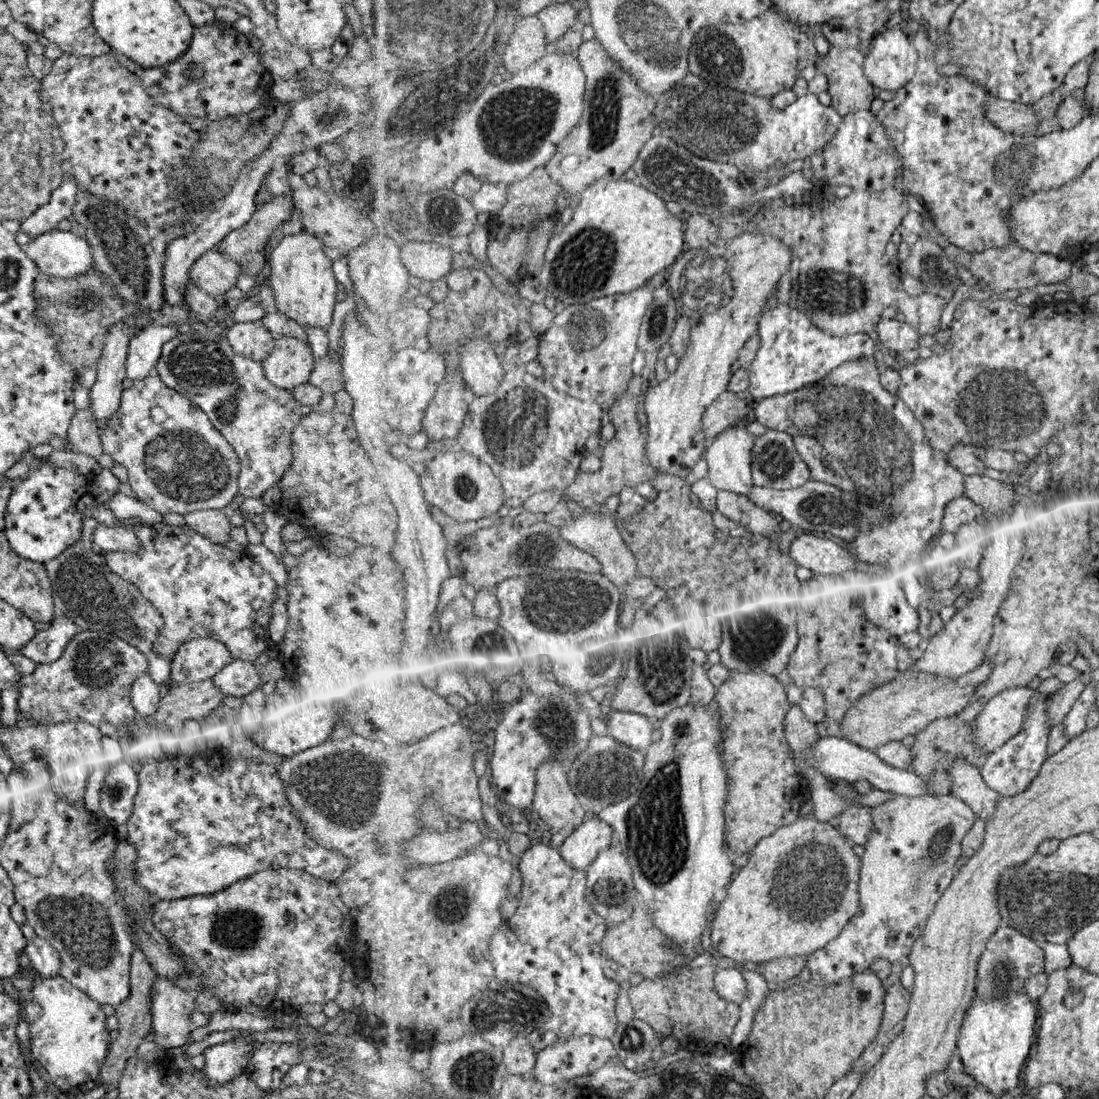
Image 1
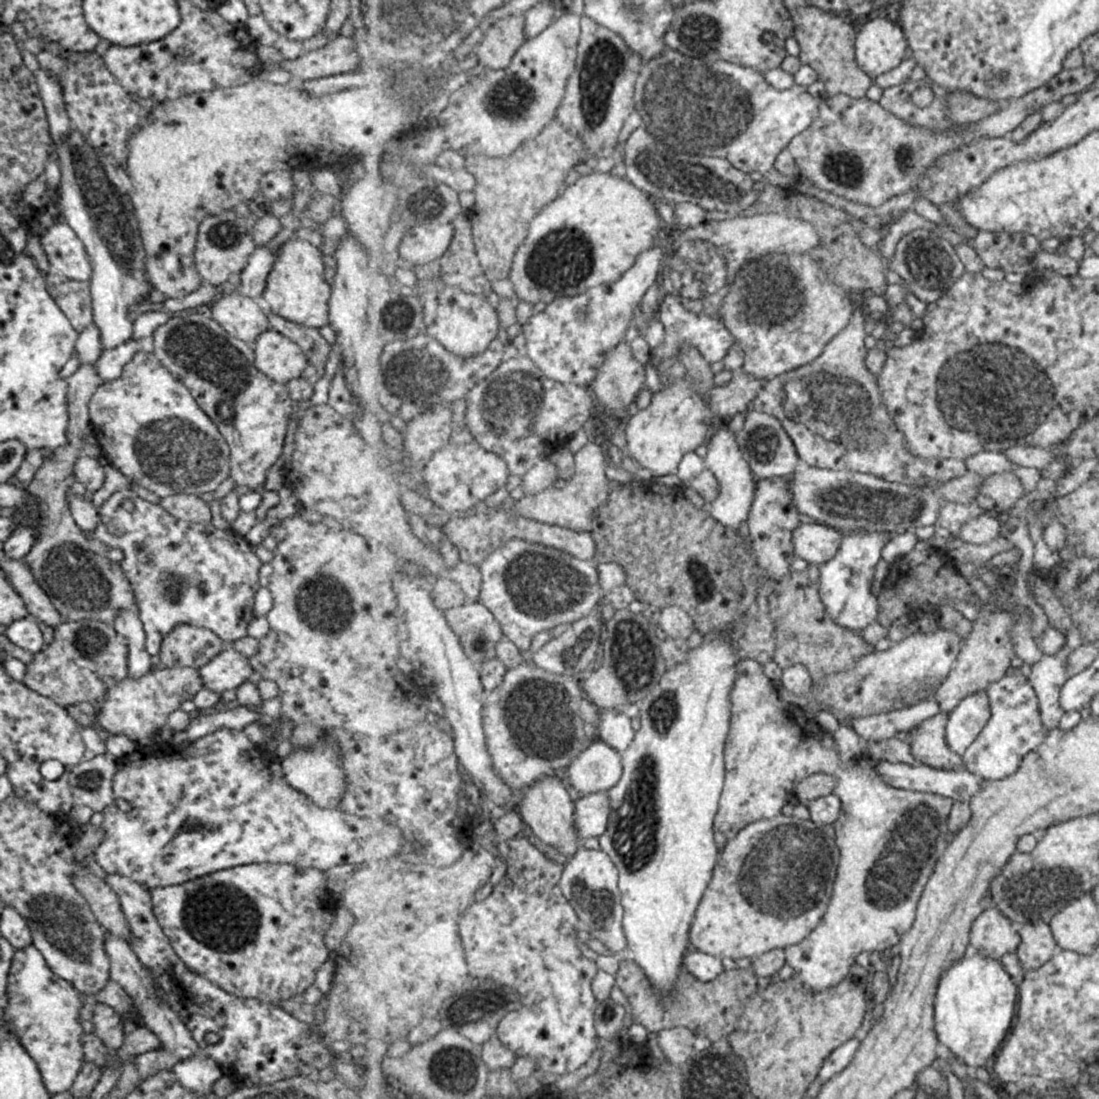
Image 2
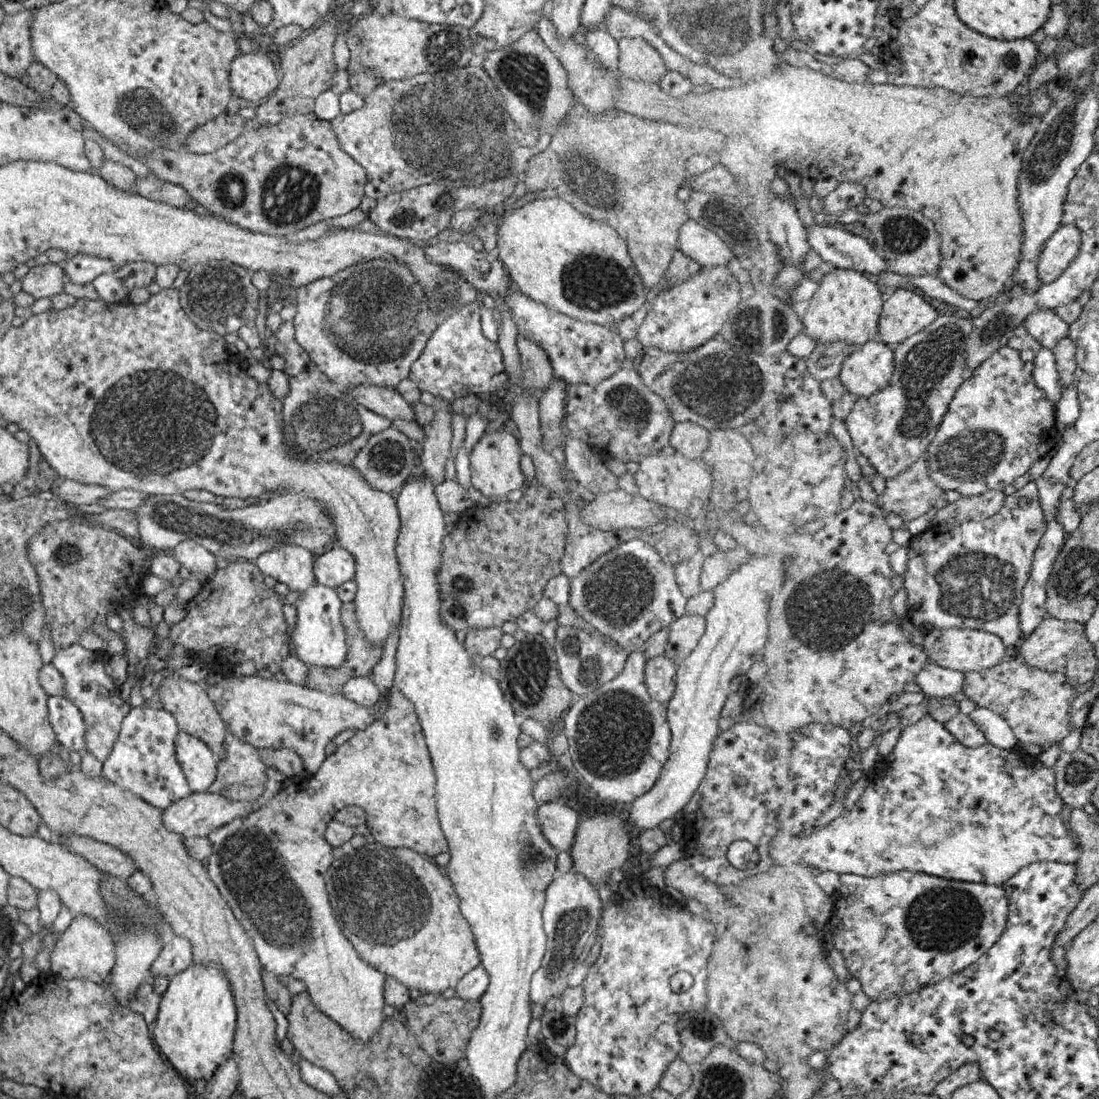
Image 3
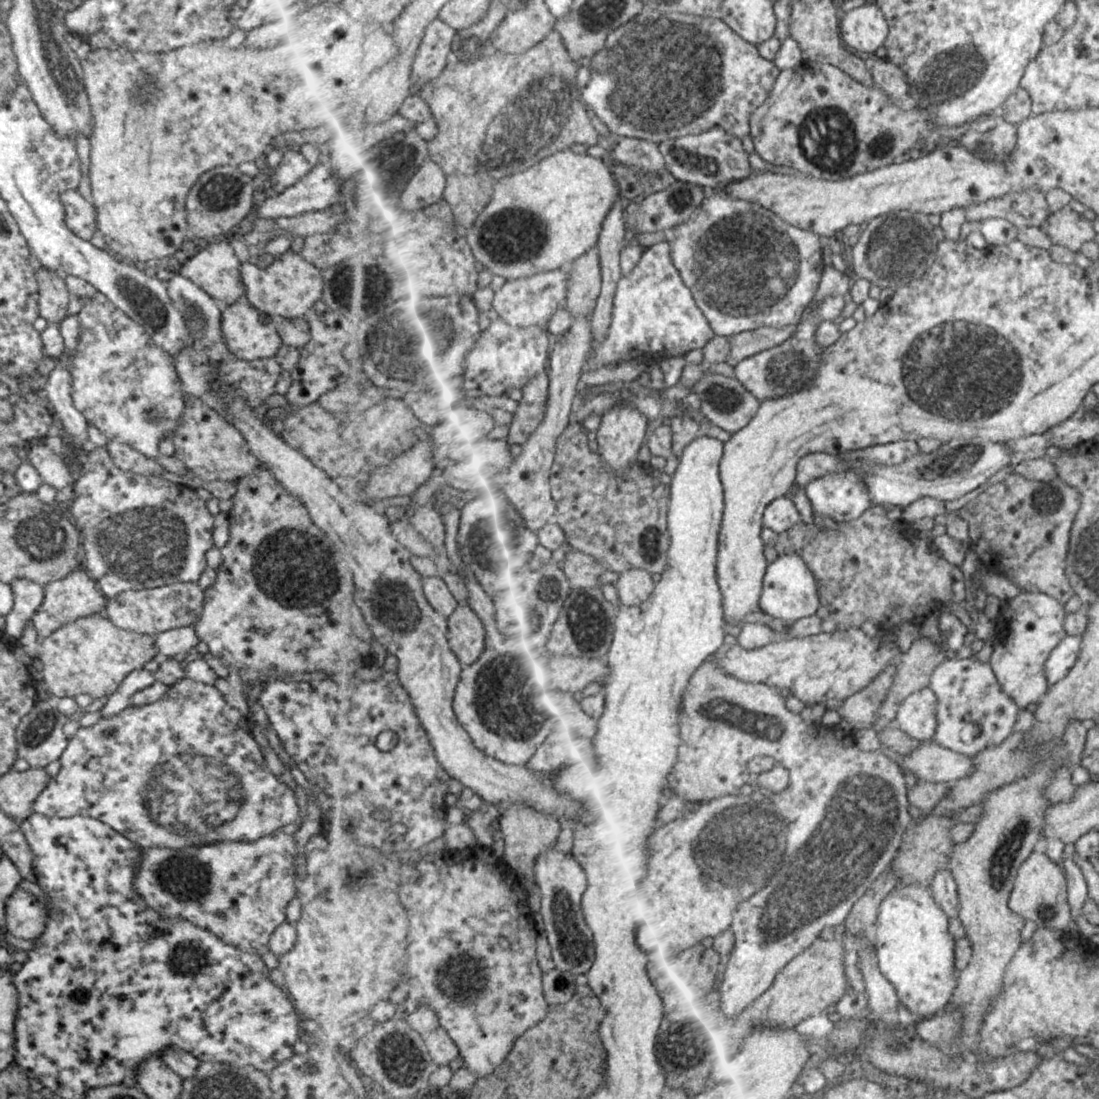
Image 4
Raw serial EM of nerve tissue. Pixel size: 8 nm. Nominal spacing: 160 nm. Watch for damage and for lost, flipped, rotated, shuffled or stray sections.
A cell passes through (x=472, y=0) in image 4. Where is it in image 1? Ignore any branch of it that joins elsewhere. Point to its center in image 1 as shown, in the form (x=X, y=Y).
(x=528, y=45)

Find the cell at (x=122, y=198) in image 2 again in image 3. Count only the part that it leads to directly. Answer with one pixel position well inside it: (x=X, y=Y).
(x=1064, y=138)

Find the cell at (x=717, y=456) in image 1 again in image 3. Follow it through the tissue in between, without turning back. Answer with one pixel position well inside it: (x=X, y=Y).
(x=498, y=866)

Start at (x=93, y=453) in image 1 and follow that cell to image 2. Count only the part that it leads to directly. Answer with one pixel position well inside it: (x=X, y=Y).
(x=82, y=586)

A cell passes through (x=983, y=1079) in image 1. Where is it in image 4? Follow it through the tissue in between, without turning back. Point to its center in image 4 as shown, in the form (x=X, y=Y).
(x=911, y=937)

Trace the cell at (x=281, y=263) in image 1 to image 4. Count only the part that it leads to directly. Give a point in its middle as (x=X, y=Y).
(x=286, y=289)

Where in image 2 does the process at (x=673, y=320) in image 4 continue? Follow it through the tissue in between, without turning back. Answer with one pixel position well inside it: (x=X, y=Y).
(x=711, y=337)

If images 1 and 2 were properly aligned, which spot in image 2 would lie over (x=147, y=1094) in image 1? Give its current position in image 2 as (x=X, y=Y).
(x=128, y=1084)

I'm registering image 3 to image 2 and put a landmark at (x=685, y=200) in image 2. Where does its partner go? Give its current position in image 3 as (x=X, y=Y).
(x=451, y=221)

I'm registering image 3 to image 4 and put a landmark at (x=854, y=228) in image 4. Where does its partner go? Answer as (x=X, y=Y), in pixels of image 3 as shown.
(x=266, y=280)

